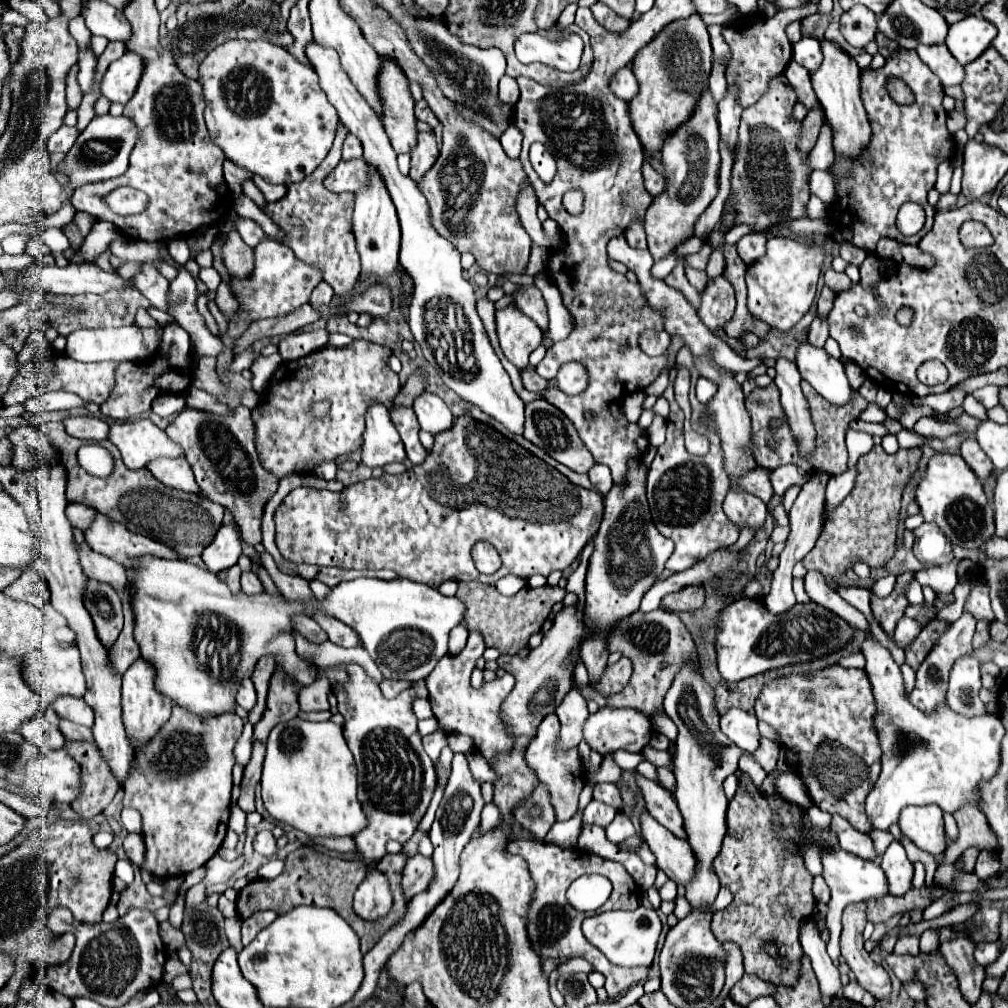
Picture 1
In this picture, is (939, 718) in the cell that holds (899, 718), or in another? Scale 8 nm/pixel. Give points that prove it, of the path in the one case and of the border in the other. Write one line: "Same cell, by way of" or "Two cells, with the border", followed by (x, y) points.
Same cell, by way of (920, 728)

